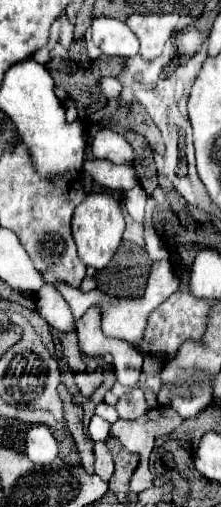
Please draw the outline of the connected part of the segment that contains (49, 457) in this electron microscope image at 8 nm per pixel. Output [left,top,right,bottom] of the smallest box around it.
[26,425,58,463]

